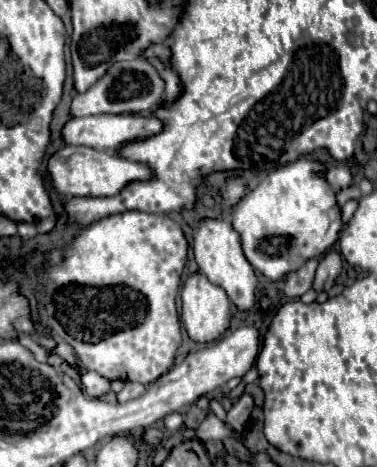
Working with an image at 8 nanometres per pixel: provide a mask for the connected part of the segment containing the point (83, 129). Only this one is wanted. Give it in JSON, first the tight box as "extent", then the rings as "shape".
{"extent":[62,114,162,150],"shape":[[[98,114],[88,118],[70,118],[62,128],[62,138],[66,144],[74,146],[88,146],[94,150],[116,150],[132,140],[148,138],[162,130],[162,122],[154,116],[112,116],[112,114]]]}

